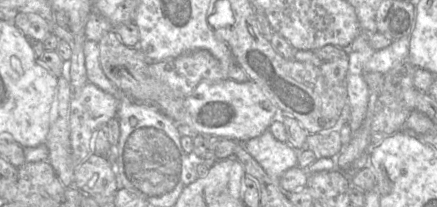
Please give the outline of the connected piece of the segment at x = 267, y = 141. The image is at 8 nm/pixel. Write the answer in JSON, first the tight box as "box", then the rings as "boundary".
{"box":[243,129,298,183],"boundary":[[[269,129],[243,145],[273,183],[279,183],[283,173],[298,164],[298,151],[290,144],[275,139]]]}

